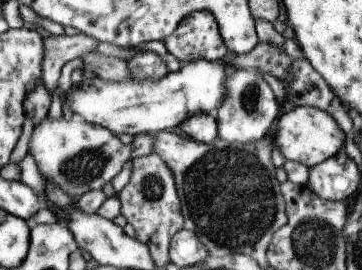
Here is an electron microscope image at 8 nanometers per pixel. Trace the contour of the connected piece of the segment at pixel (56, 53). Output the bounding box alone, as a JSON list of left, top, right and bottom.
[41,34,98,94]

